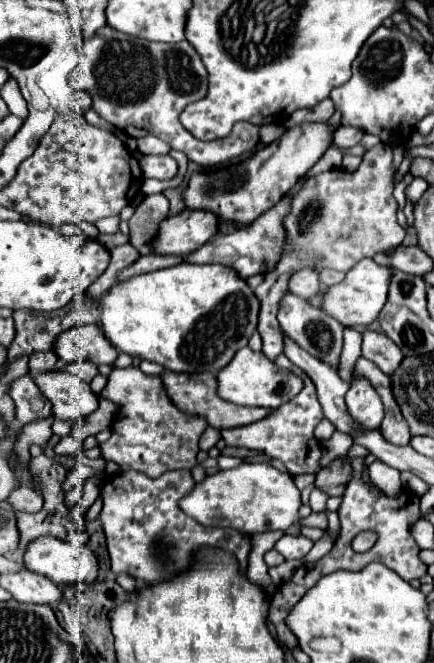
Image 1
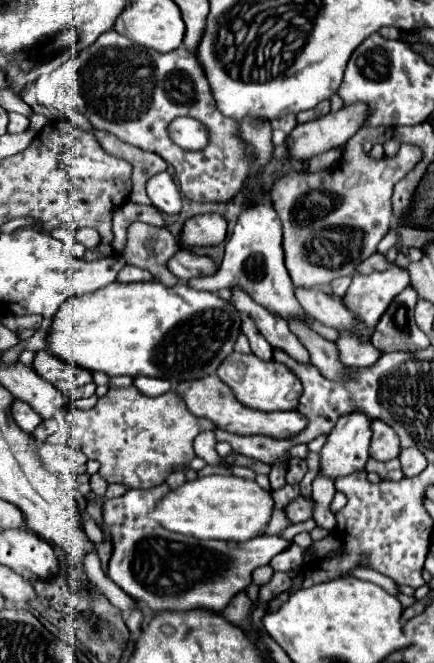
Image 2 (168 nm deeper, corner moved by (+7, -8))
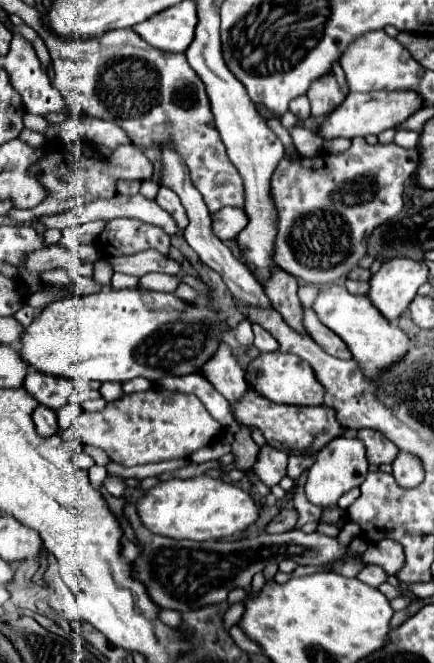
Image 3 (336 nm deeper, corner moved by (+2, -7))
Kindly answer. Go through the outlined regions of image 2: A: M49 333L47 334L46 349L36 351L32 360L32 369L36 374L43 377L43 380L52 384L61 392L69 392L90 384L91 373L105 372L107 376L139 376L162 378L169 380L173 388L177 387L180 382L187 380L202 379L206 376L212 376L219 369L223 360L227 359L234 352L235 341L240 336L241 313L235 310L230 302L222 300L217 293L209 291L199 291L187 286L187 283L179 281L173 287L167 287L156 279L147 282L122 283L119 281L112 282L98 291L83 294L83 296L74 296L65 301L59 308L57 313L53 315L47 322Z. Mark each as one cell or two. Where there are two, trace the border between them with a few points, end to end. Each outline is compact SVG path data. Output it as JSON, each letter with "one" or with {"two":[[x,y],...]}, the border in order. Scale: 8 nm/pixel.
{"A":{"two":[[45,349],[67,364],[92,372]]}}

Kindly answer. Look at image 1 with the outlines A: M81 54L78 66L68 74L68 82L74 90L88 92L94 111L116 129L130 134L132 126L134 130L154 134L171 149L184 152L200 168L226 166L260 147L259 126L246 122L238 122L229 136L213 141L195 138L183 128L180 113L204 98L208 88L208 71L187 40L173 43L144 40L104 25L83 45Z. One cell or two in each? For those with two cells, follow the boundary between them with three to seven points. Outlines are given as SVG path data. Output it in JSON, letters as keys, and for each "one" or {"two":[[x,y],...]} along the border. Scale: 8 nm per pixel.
{"A":"one"}

